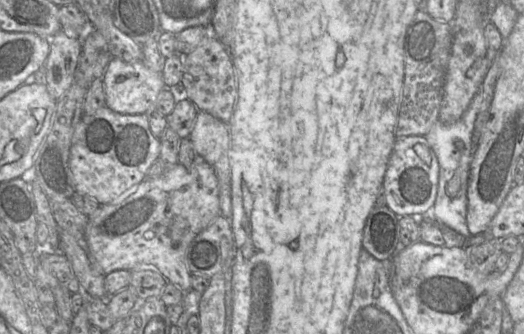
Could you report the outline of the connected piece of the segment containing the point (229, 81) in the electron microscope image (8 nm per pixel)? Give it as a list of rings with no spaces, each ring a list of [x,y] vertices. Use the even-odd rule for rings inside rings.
[[[209,37],[194,51],[183,56],[181,84],[187,93],[187,98],[193,102],[198,111],[207,112],[225,123],[230,122],[237,101],[236,73],[228,50],[218,38]]]

